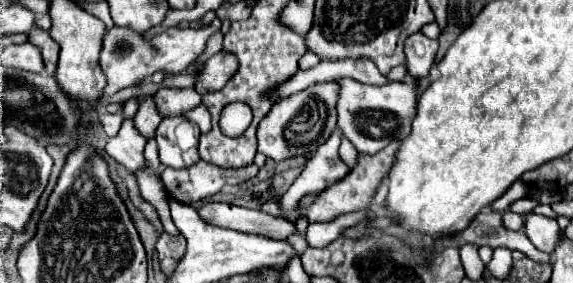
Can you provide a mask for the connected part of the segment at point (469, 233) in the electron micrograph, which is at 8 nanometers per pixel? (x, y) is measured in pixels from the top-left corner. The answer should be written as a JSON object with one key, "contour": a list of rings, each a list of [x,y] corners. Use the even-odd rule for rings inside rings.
{"contour":[[[483,210],[465,232],[459,232],[459,236],[455,236],[455,240],[459,244],[477,244],[477,246],[505,246],[509,250],[519,250],[523,252],[527,258],[531,258],[533,262],[539,264],[553,264],[551,254],[543,254],[539,252],[535,246],[531,246],[527,242],[527,236],[523,236],[523,232],[509,232],[501,226],[501,214],[493,212],[493,210]]]}

